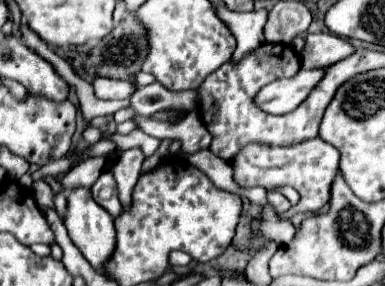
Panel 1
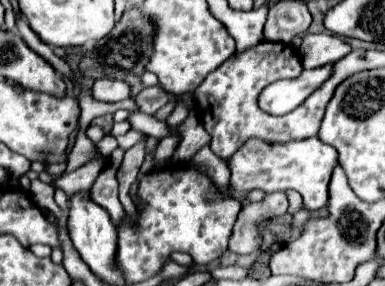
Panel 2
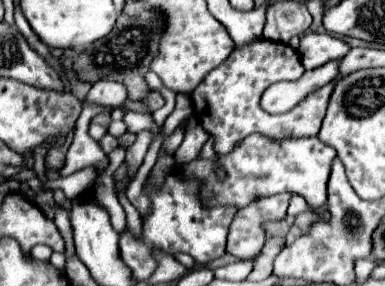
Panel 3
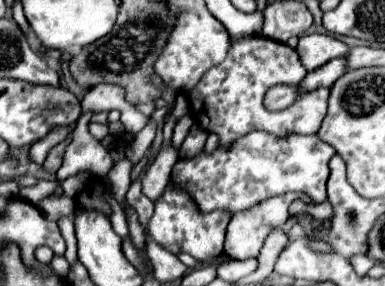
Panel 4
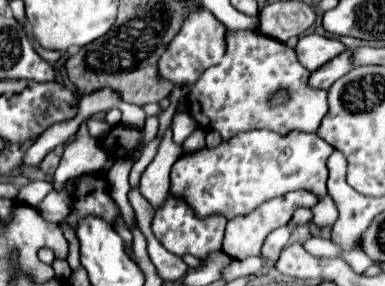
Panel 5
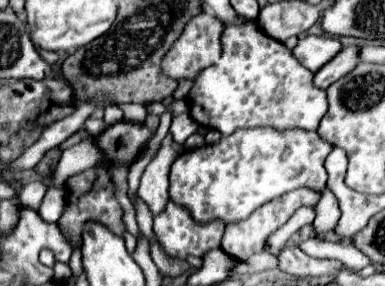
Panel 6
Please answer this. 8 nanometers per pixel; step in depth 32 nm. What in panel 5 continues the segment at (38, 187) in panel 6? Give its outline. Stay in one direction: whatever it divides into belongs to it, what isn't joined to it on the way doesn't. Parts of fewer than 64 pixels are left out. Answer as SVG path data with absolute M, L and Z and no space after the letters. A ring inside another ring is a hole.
M42 180L30 182L30 184L26 184L26 186L20 190L18 200L20 200L22 204L28 204L28 206L32 206L32 208L38 208L38 204L42 202L42 198L44 198L50 190L52 190L52 184L50 184L50 182L42 182Z

